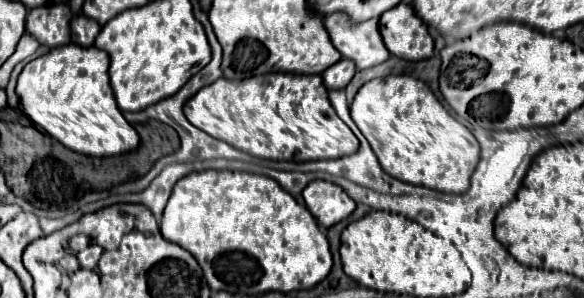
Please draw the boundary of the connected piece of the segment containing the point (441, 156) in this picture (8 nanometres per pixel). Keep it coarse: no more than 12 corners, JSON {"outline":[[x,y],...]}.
{"outline":[[408,75],[350,113],[398,181],[466,193],[476,137]]}

